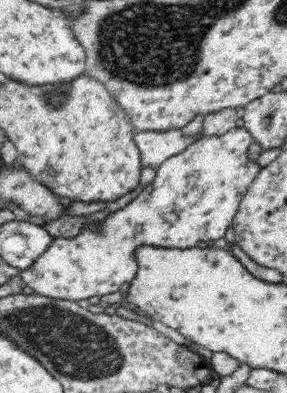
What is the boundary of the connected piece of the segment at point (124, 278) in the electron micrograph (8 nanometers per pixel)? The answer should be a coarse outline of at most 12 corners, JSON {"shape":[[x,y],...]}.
{"shape":[[243,126],[161,163],[134,200],[24,271],[43,297],[131,284],[140,246],[219,240],[262,167]]}

